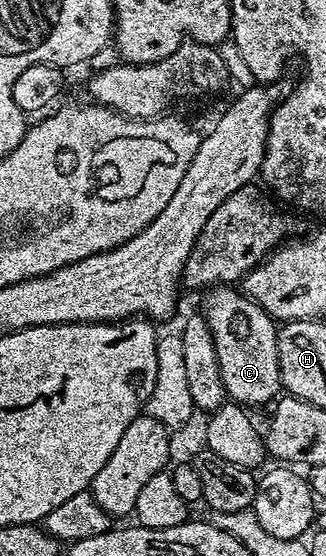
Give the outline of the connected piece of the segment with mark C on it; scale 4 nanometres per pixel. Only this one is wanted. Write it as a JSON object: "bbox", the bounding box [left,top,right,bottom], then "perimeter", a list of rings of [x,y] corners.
{"bbox":[202,285,281,409],"perimeter":[[[217,285],[207,292],[202,314],[214,341],[220,366],[220,379],[231,402],[253,409],[259,403],[271,404],[281,390],[278,373],[277,324],[272,316],[232,285]]]}

